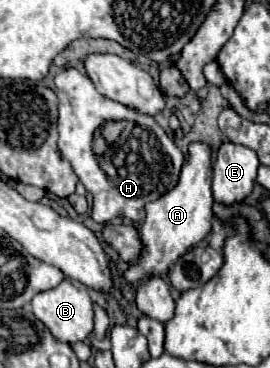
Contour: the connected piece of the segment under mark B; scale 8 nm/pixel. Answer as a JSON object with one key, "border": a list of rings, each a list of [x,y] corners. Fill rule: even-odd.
{"border":[[[65,279],[57,289],[49,289],[45,293],[37,293],[31,301],[33,305],[33,315],[53,333],[53,337],[61,343],[77,343],[77,341],[87,341],[93,333],[93,305],[87,293],[87,287],[81,285],[79,281]]]}

